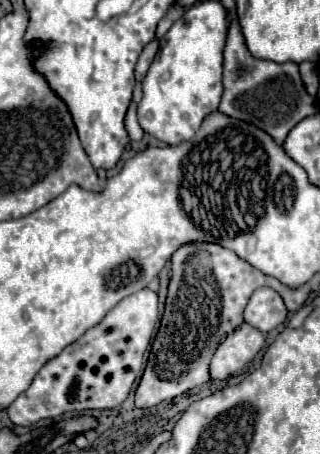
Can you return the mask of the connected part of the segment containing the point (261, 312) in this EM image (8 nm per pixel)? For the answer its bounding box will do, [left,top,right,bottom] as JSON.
[245,287,289,333]

